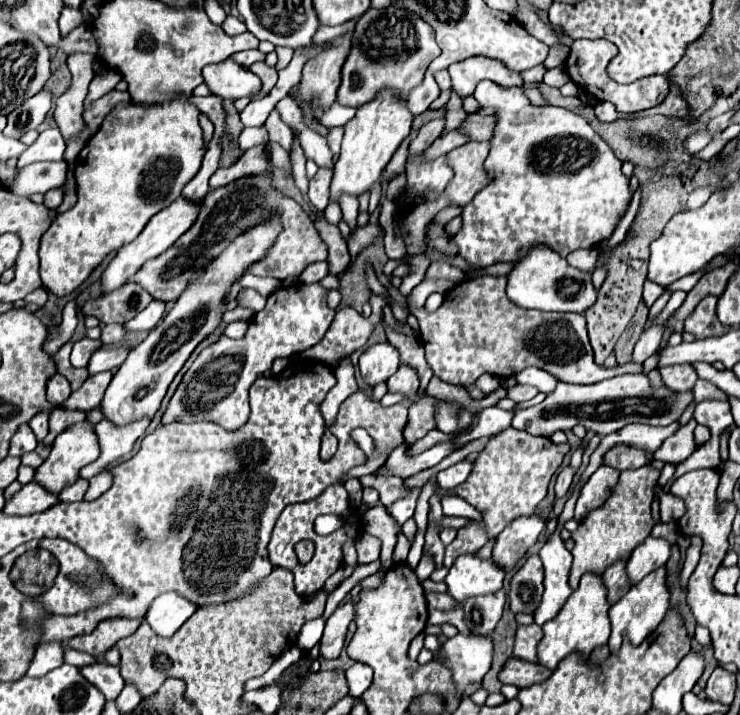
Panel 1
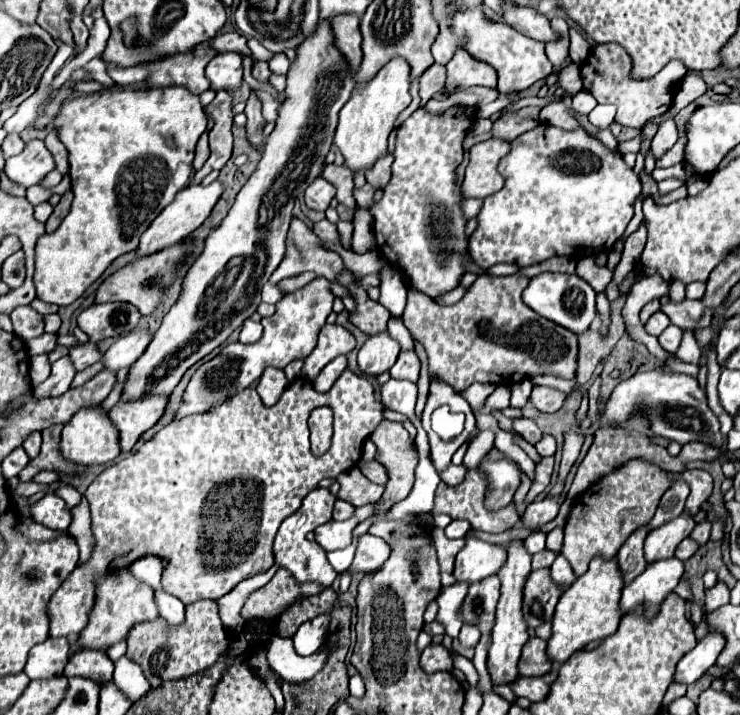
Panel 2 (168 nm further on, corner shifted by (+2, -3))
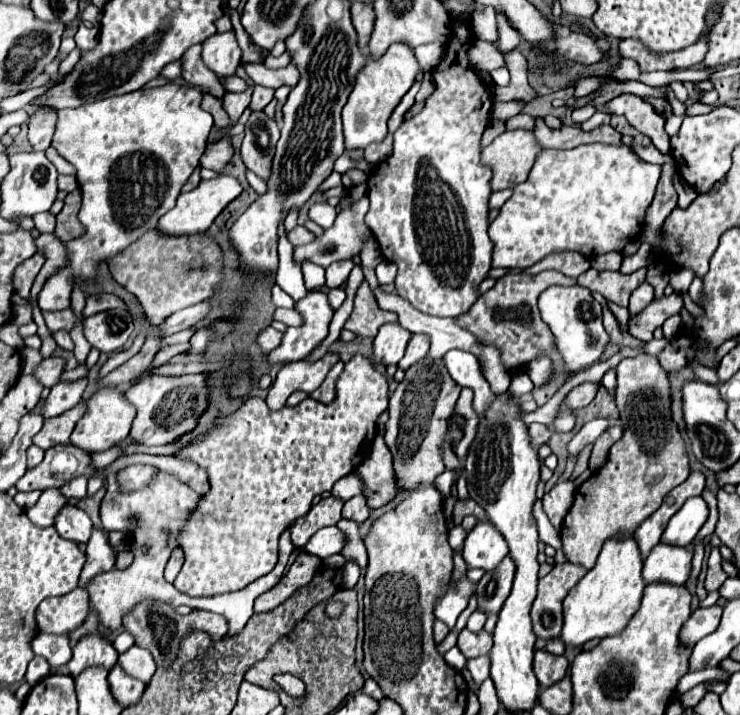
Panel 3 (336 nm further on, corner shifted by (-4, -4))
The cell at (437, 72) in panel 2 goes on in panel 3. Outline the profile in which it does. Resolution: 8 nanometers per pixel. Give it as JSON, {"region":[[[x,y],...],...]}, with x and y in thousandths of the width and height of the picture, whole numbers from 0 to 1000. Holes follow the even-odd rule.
{"region":[[[573,102],[573,110],[570,110],[570,119],[568,119],[568,130],[562,133],[562,141],[576,141],[584,127],[586,127],[584,105],[581,105],[581,102]]]}

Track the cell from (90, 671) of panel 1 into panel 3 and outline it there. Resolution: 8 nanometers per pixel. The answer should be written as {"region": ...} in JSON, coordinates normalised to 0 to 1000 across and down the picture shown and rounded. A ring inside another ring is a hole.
{"region":[[[122,885],[111,894],[105,894],[105,899],[97,905],[97,922],[95,927],[76,936],[69,934],[68,943],[86,943],[103,947],[105,941],[111,941],[116,933],[143,933],[151,936],[159,927],[159,910],[154,908],[154,902],[132,888],[132,885]]]}

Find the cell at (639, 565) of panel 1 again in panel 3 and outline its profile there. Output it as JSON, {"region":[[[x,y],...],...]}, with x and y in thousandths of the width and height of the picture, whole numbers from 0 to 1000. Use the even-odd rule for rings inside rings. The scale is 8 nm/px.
{"region":[[[935,695],[903,729],[903,737],[895,745],[892,757],[895,759],[905,759],[905,762],[927,765],[941,751],[941,745],[954,731],[954,726],[957,726],[957,706],[954,706],[954,701],[949,695]]]}

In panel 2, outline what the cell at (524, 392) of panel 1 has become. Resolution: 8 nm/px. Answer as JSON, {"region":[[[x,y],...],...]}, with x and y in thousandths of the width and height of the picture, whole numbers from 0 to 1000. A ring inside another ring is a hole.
{"region":[[[722,540],[714,562],[719,562],[727,573],[732,576],[749,576],[759,568],[765,551],[749,545],[749,543],[738,543],[738,540]]]}

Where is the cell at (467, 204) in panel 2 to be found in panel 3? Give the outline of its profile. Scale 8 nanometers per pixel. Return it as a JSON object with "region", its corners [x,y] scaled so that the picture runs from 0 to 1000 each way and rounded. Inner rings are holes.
{"region":[[[681,264],[681,267],[665,270],[665,276],[662,276],[662,292],[676,292],[689,278],[689,273],[692,273],[692,264]]]}

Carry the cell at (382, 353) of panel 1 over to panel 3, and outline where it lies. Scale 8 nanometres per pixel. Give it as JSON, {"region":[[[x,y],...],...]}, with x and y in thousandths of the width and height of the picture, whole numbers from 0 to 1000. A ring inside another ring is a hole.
{"region":[[[538,452],[516,455],[505,474],[505,505],[516,510],[538,510],[549,491],[551,474],[554,463],[549,463]]]}

